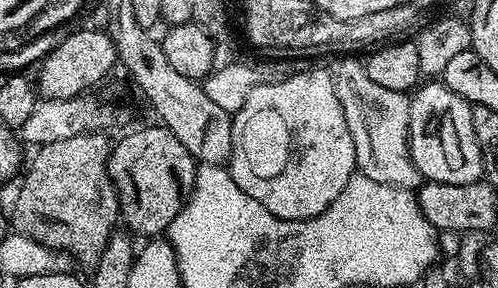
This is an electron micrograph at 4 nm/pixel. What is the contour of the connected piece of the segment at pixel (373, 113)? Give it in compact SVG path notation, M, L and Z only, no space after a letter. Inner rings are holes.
M342 57L337 60L338 68L333 68L332 78L340 109L348 121L348 133L352 133L354 146L354 166L364 177L380 181L380 185L396 185L407 189L417 189L424 180L418 172L414 159L410 156L410 95L396 89L383 89L368 77L366 64L358 57Z

